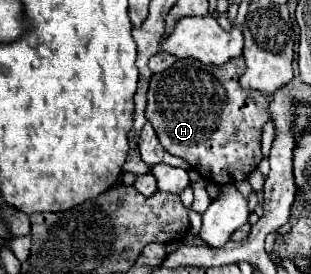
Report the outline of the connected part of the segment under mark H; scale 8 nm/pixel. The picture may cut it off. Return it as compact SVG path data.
M242 57L224 65L202 65L194 59L178 59L164 73L150 79L146 119L152 123L162 147L192 165L208 183L228 185L244 181L262 161L262 125L270 119L268 99L258 91L246 91L238 79L246 71Z

